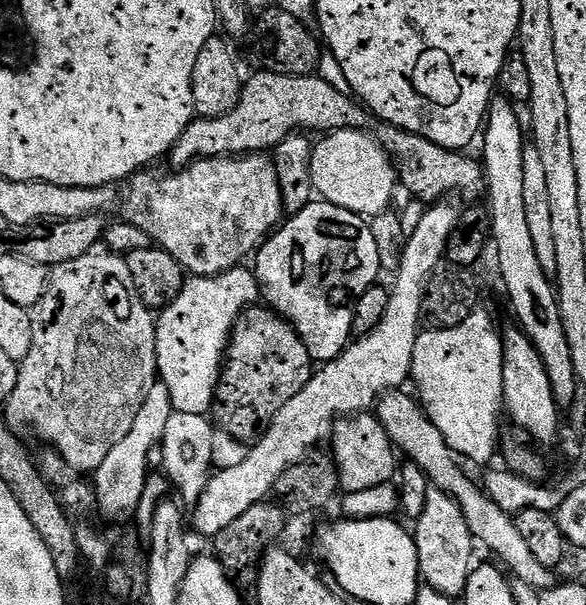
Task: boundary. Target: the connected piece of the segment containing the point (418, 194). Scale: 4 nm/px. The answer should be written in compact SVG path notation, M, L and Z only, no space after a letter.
M258 71L251 78L246 78L245 84L239 90L239 101L233 107L233 111L229 111L225 115L220 117L201 117L191 122L191 126L185 130L181 135L181 139L177 139L177 143L172 147L169 154L169 161L172 161L172 166L175 167L186 167L191 164L192 161L200 160L204 157L233 157L236 155L250 155L253 153L263 153L264 151L274 150L276 145L280 145L283 140L291 133L298 133L300 131L310 131L315 135L326 135L328 133L335 133L338 129L362 129L364 131L370 130L373 134L376 141L378 141L379 146L383 148L384 151L388 153L389 156L393 159L393 164L397 170L397 181L400 186L403 185L416 197L419 201L427 201L426 203L439 203L444 199L450 198L447 197L450 193L460 193L465 200L471 201L474 197L482 198L484 196L486 187L487 187L487 178L483 171L483 166L478 160L475 161L471 157L466 157L468 154L463 151L456 151L453 149L446 149L445 147L437 147L437 143L433 143L429 139L424 137L419 137L416 133L404 133L397 128L395 125L387 125L384 121L379 120L378 117L372 115L351 93L342 93L337 91L337 87L329 87L329 83L325 83L325 79L318 75L312 75L309 77L294 77L293 75L277 75L276 73L269 73L266 71Z

